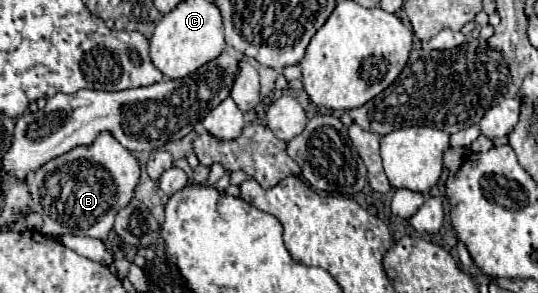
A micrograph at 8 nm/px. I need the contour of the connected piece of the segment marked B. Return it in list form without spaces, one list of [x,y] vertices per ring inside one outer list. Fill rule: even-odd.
[[[102,132],[90,146],[76,146],[74,150],[46,162],[38,172],[28,176],[28,186],[32,194],[32,208],[44,218],[42,232],[48,236],[90,236],[98,240],[106,240],[112,230],[114,218],[120,208],[126,208],[134,198],[134,190],[140,184],[140,164],[136,156],[126,150],[110,132]]]

